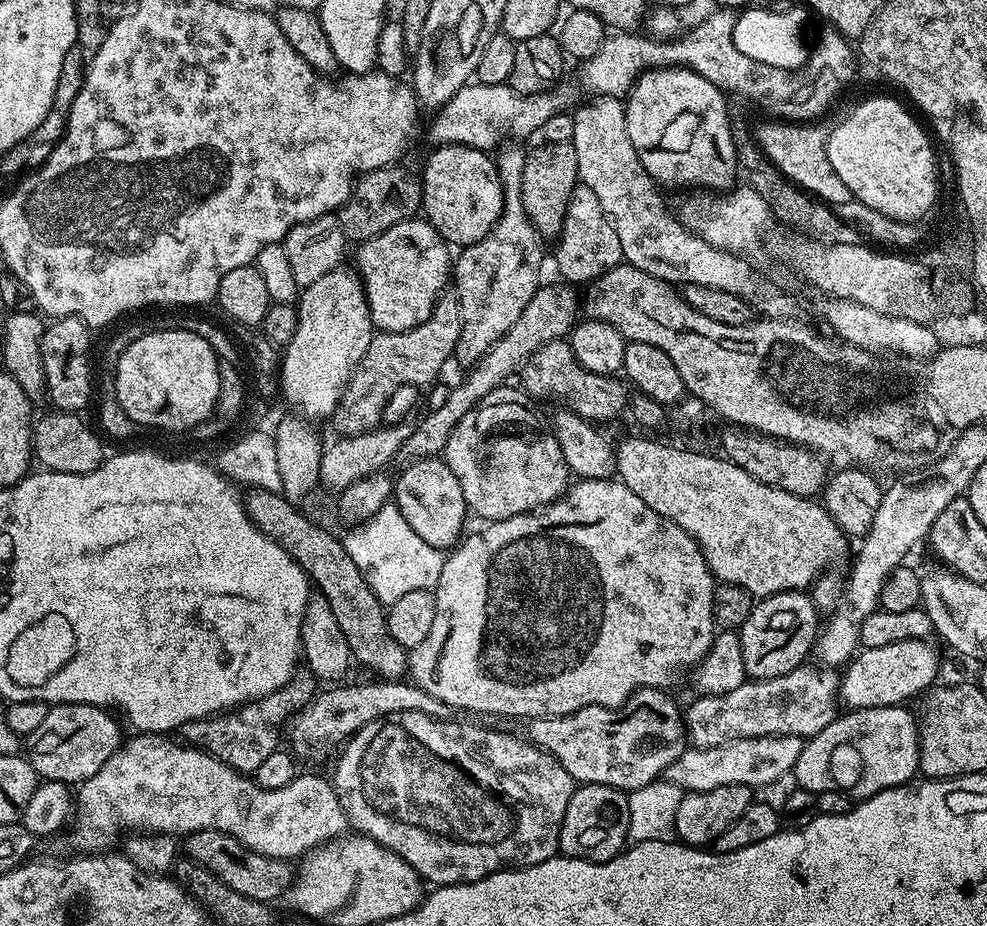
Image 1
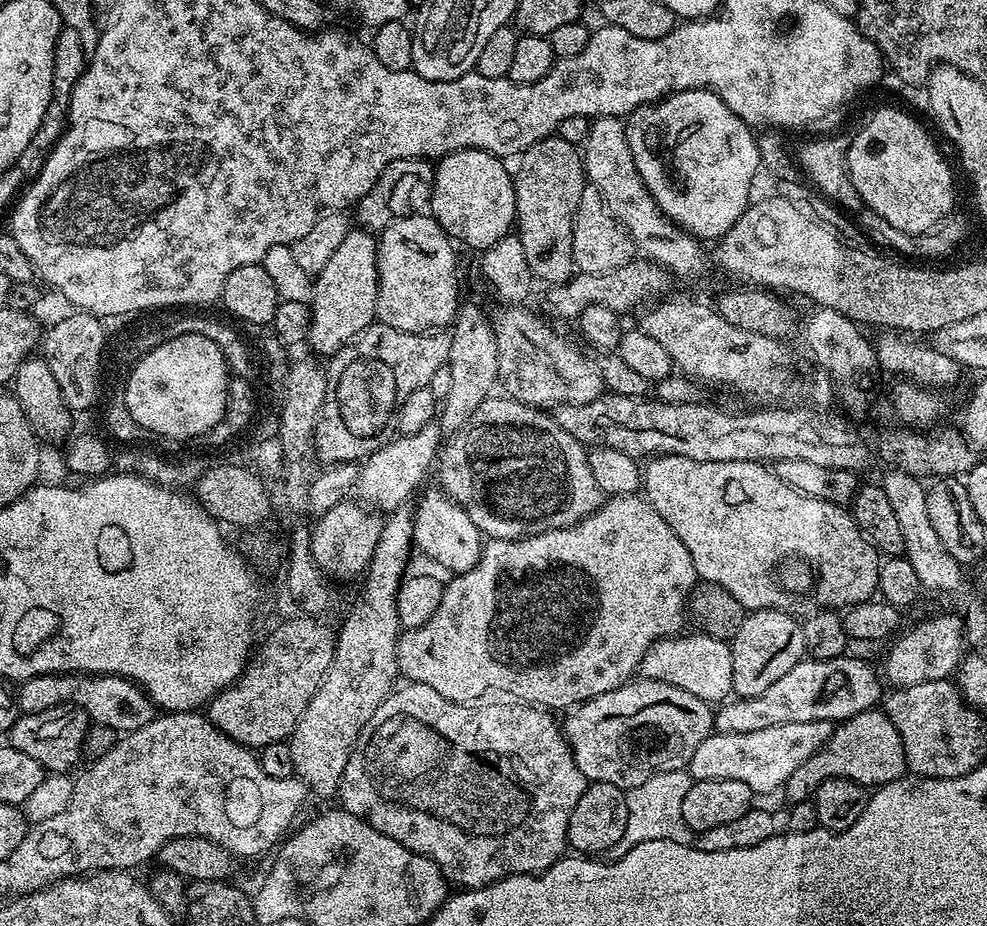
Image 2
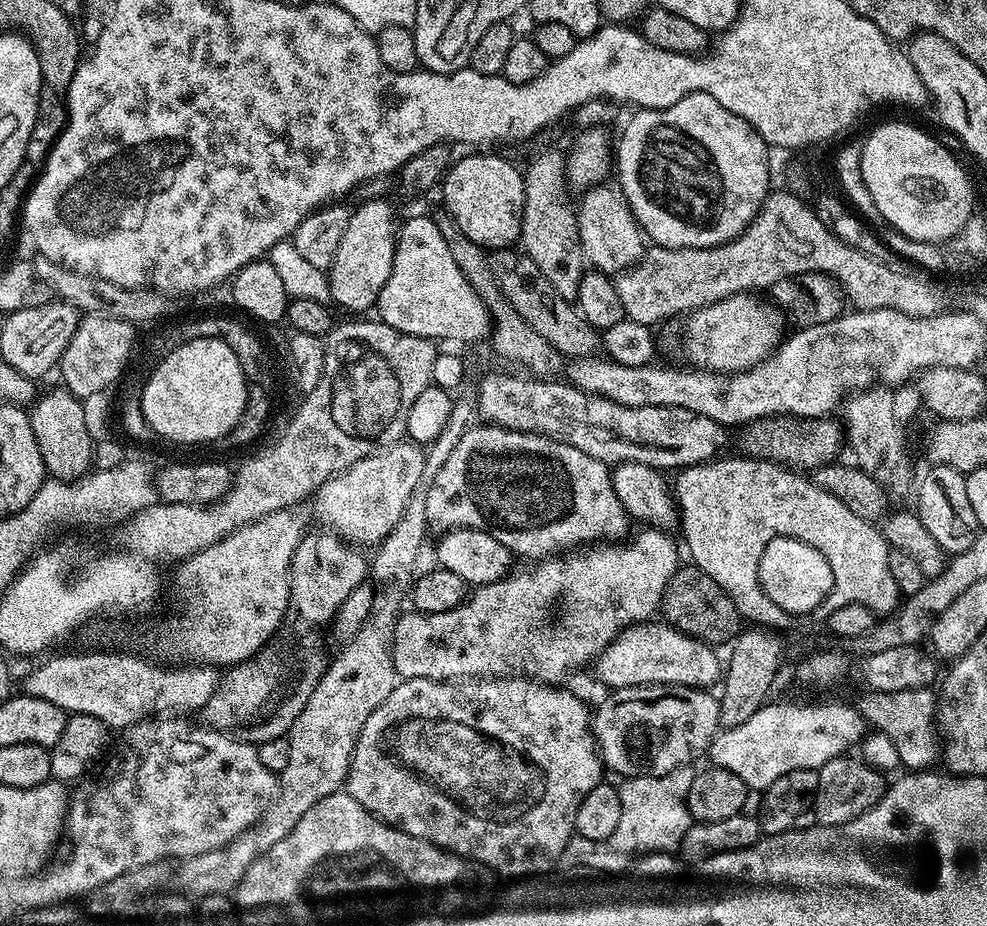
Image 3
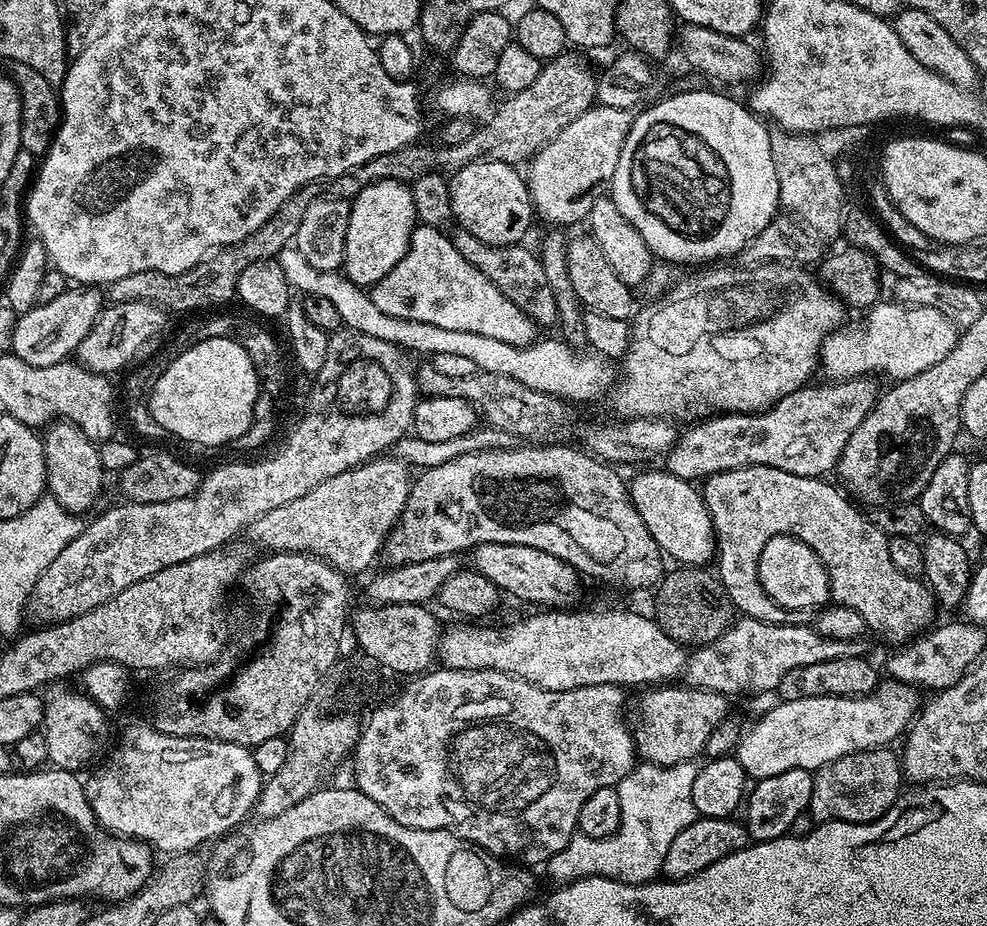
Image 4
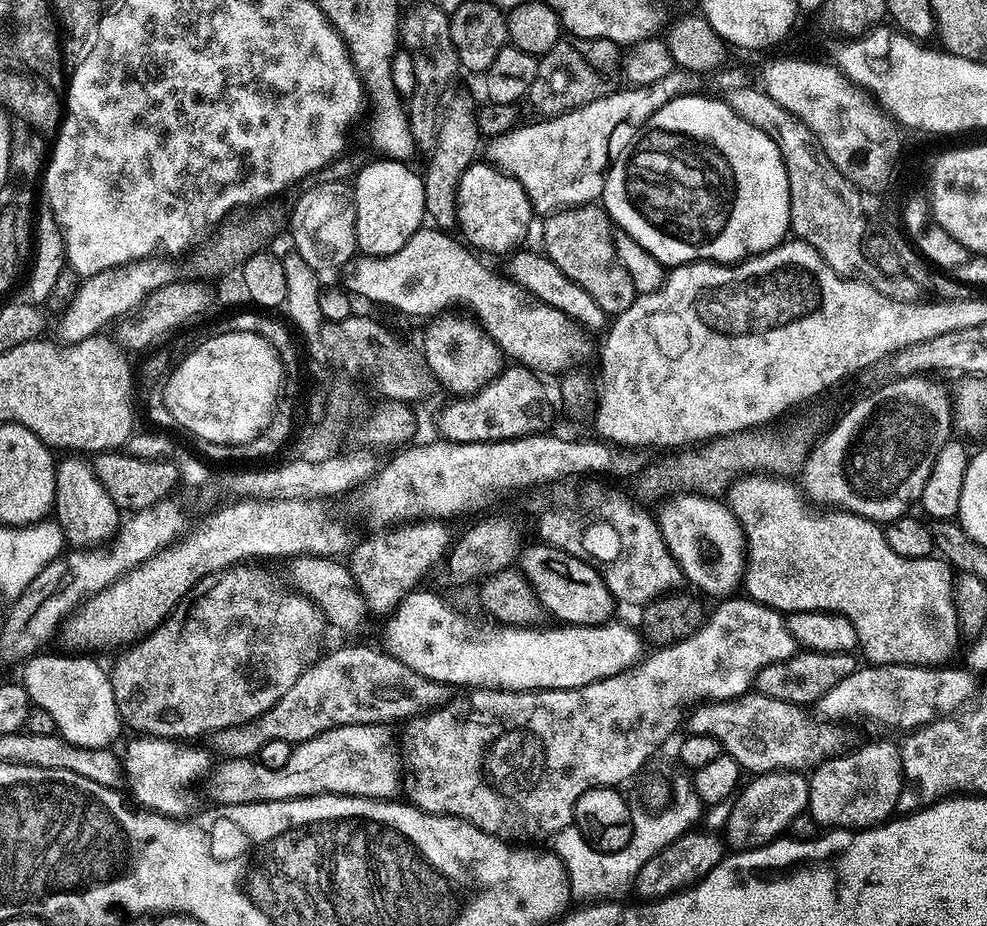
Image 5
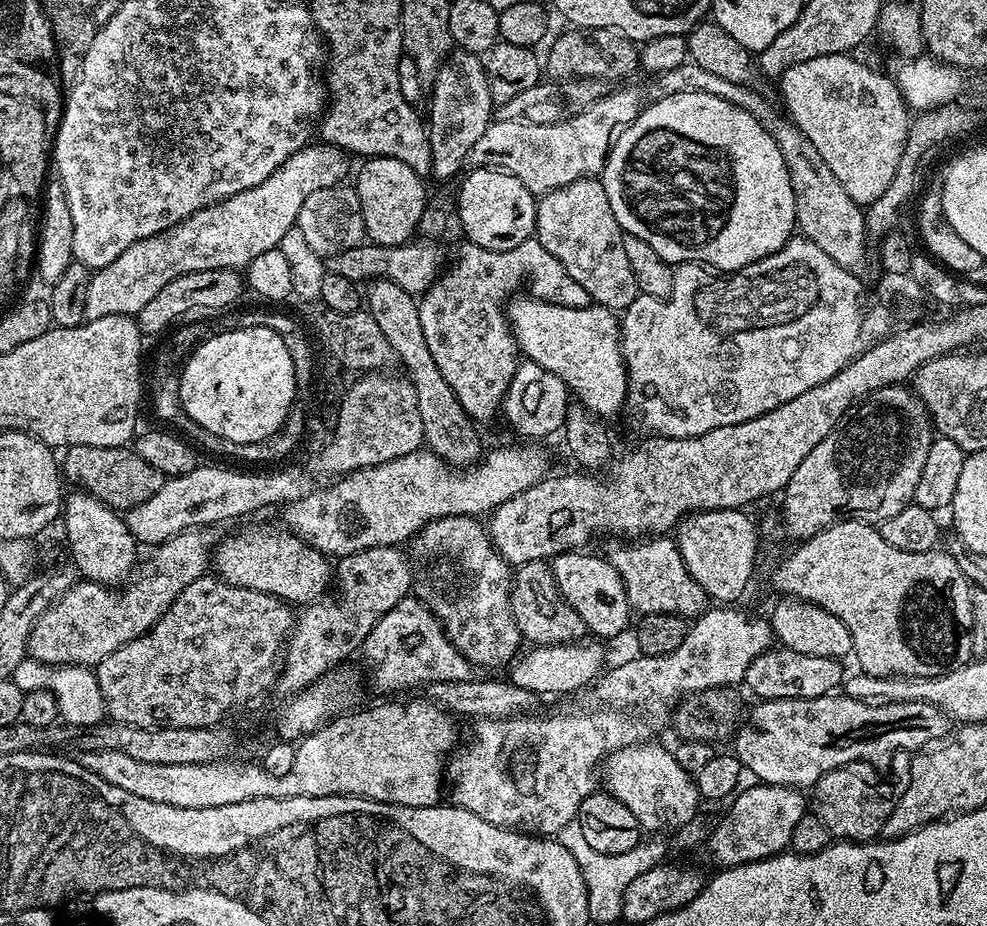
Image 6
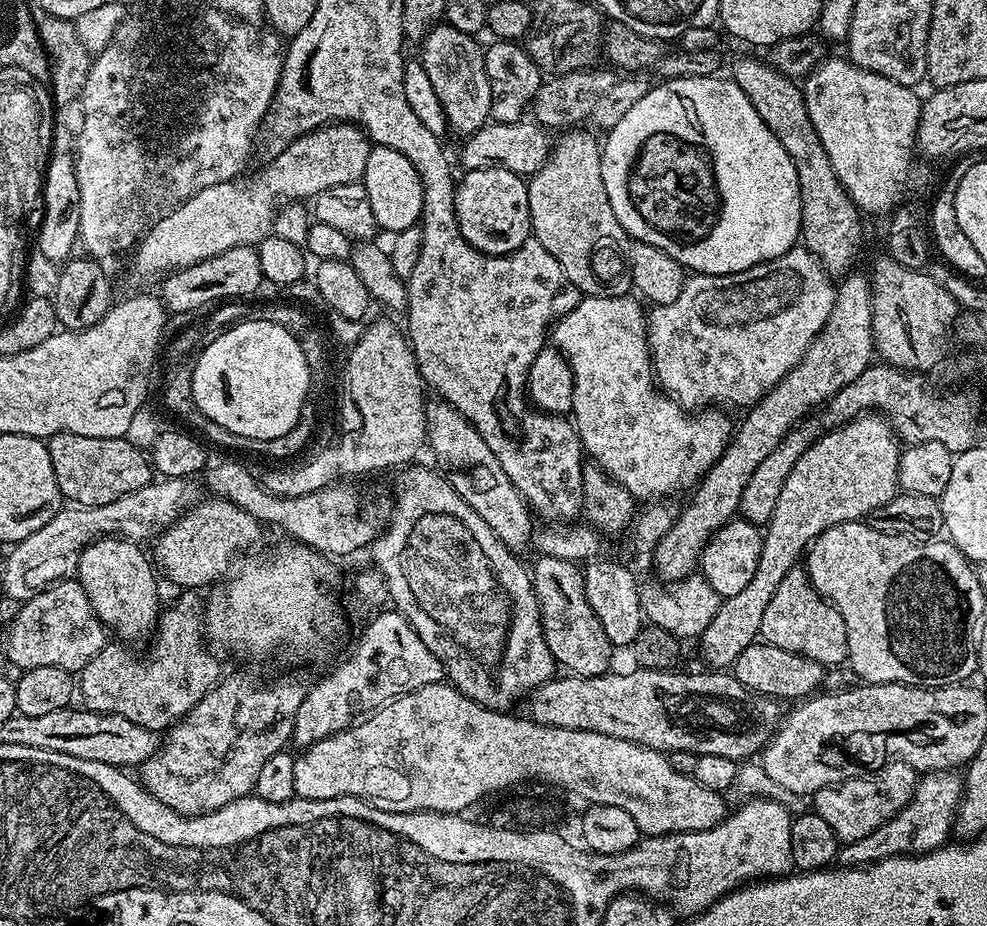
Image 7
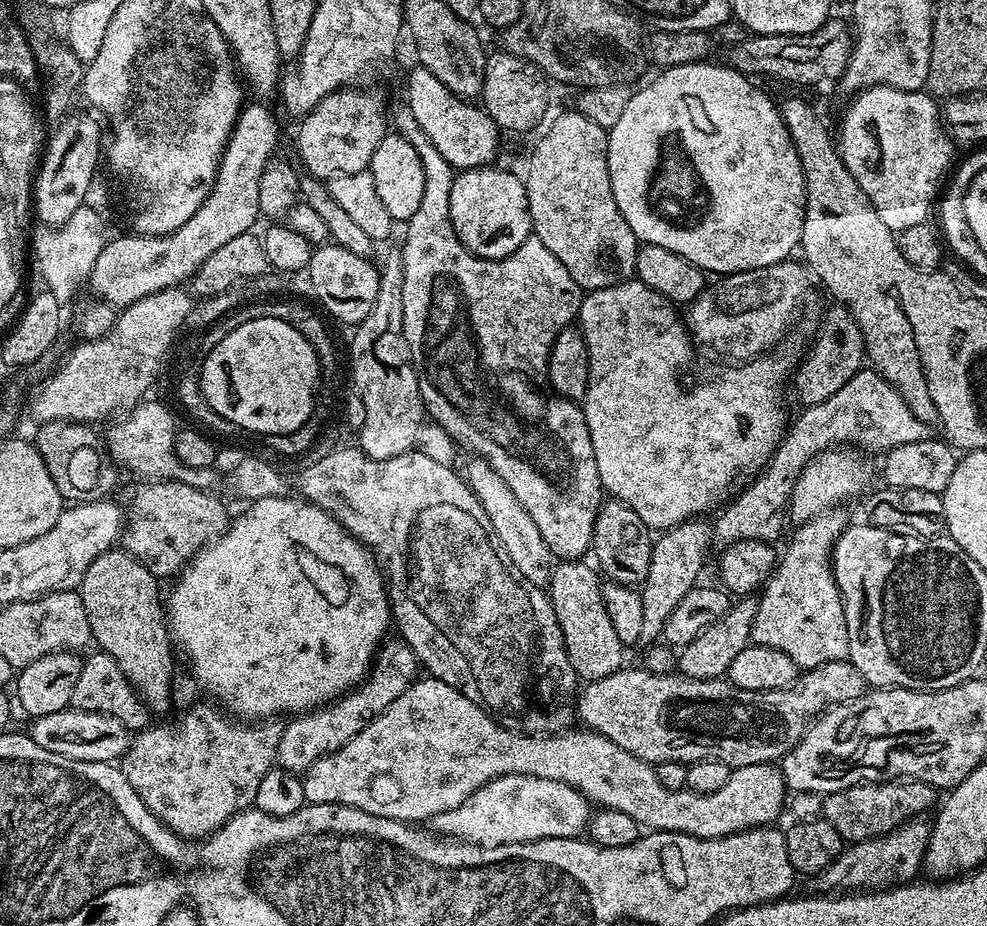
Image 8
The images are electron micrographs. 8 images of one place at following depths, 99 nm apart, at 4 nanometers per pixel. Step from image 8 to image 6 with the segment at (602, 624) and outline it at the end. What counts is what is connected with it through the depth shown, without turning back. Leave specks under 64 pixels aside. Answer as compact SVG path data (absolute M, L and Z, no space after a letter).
M543 560L526 562L515 569L512 592L508 597L514 614L514 622L518 626L521 637L529 645L571 644L585 635L586 629L582 618L560 595L551 567Z

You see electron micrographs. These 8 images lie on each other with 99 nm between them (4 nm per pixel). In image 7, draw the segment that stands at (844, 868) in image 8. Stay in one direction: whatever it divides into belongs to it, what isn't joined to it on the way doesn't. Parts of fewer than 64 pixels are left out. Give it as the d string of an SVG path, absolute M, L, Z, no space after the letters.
M955 771L921 775L916 781L910 802L906 802L906 806L902 806L902 810L898 810L890 822L882 822L878 830L866 834L866 838L844 844L838 852L839 863L844 866L863 866L895 856L920 856L924 852L933 852L935 848L943 848L956 823L956 807L963 794L964 781Z

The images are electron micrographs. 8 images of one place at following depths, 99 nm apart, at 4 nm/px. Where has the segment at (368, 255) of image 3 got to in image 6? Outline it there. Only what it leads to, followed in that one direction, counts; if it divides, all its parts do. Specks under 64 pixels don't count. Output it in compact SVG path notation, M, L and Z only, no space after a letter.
M374 156L363 161L364 164L354 176L354 187L362 202L364 235L371 243L385 244L391 248L397 244L409 243L417 235L416 223L422 218L426 199L425 181L406 162L394 158Z

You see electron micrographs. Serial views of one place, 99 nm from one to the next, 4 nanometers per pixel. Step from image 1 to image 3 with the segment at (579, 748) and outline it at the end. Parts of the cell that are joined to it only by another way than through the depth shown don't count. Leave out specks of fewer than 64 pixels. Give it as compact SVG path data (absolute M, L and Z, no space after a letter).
M639 684L636 688L618 688L607 693L608 697L601 702L590 716L592 725L592 737L596 740L596 751L600 753L603 767L612 772L617 772L620 778L633 776L658 776L670 775L675 768L684 765L691 765L695 756L703 757L708 751L708 746L712 742L720 728L720 701L711 691L703 688L691 688L690 686L678 686L677 684Z

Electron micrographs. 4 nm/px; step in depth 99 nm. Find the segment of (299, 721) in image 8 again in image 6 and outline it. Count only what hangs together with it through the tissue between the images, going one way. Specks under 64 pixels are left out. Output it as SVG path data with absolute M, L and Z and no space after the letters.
M405 598L398 602L398 606L376 623L364 643L363 656L372 671L372 684L380 692L400 692L415 684L427 686L466 680L474 672L473 665L449 642L440 621L419 598Z

